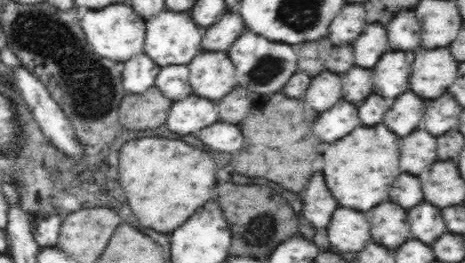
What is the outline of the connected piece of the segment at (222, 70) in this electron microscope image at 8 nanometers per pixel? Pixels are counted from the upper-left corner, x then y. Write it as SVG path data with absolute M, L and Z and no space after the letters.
M201 51L188 65L190 86L196 96L206 94L208 98L222 98L236 86L234 64L226 52Z

